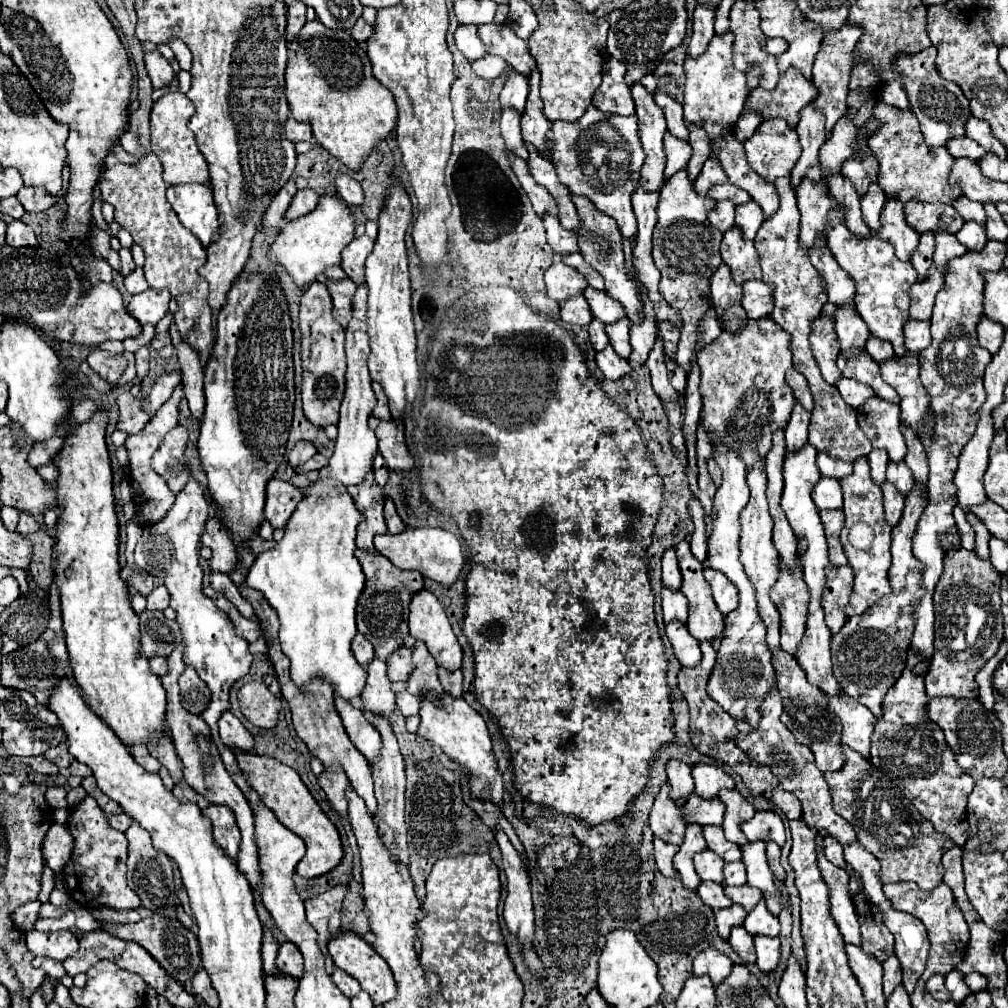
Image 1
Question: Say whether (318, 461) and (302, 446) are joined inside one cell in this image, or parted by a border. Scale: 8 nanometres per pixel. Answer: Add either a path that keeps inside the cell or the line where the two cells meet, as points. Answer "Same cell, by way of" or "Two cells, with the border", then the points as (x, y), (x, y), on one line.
Two cells, with the border (295, 469), (299, 465), (302, 465), (303, 463), (309, 461), (309, 459), (311, 459), (311, 457), (314, 457), (318, 452)

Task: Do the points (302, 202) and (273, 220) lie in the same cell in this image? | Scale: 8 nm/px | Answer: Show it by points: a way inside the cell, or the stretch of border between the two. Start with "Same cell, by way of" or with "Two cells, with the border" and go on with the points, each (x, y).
Two cells, with the border (284, 222), (284, 218), (287, 214), (287, 209), (289, 209), (289, 207), (291, 206), (291, 201), (293, 201), (293, 197), (297, 194), (298, 190)

